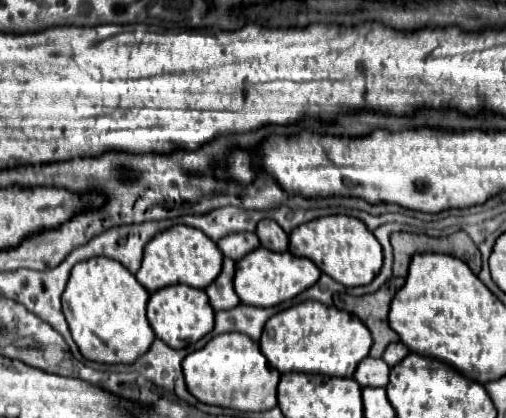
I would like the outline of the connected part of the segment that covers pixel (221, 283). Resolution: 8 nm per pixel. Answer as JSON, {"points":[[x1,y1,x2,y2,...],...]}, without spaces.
{"points":[[225,259,221,275,205,289,205,293,209,295,211,307,215,311,231,309,231,307,235,307,235,305,241,303,241,299,237,297,237,293,233,289,233,277,235,277,235,261]]}

